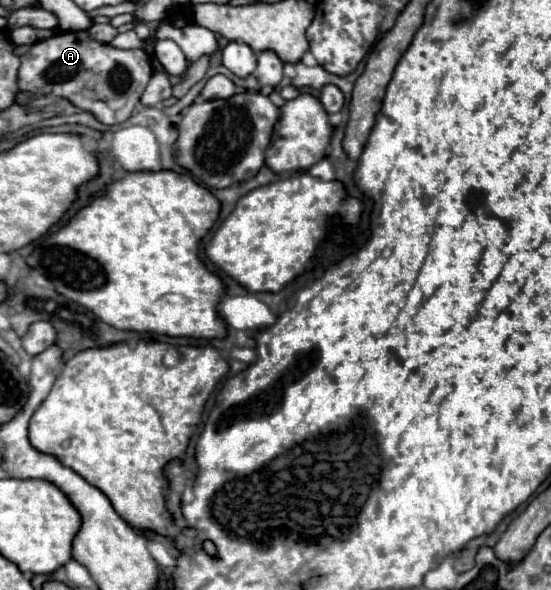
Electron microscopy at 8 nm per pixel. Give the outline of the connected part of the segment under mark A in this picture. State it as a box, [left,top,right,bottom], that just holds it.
[17,32,153,124]

